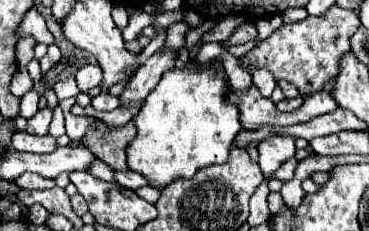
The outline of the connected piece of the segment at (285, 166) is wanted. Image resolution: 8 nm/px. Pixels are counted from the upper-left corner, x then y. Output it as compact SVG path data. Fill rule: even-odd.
M292 157L282 164L282 166L274 173L273 178L281 181L288 181L294 177L296 163L299 161Z

